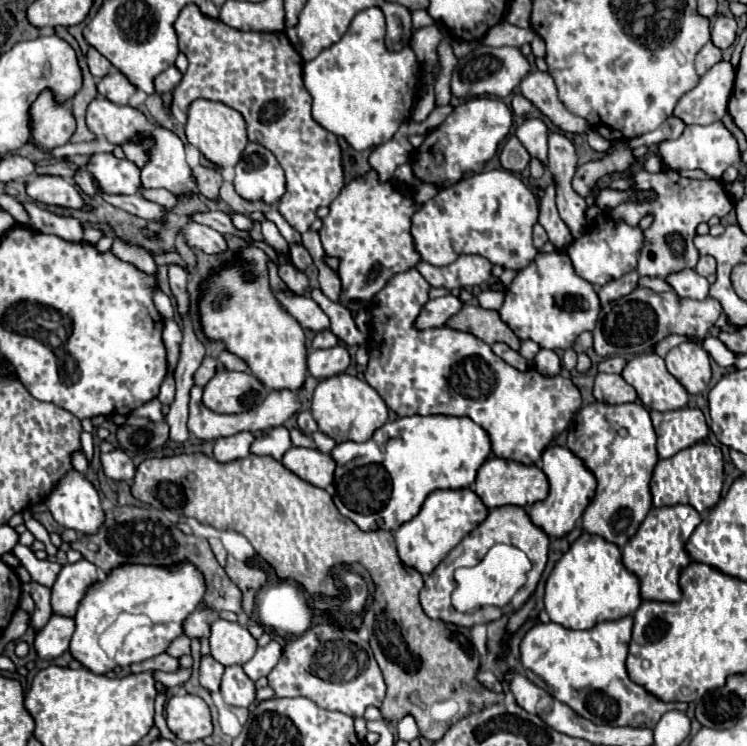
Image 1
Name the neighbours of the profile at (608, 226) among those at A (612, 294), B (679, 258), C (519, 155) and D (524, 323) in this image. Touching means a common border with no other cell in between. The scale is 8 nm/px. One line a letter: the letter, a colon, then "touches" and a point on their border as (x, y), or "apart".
A: touches (617, 278)
B: touches (622, 219)
C: apart
D: touches (577, 273)

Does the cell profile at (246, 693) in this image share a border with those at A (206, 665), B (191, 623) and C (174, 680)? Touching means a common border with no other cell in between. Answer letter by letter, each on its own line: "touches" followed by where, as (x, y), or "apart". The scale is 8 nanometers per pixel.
A: touches (221, 679)
B: apart
C: apart

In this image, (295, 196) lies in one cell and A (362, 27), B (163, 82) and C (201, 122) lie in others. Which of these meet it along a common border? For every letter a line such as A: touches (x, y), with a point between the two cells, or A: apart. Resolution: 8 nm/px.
A: touches (312, 104)
B: touches (179, 82)
C: touches (225, 104)

